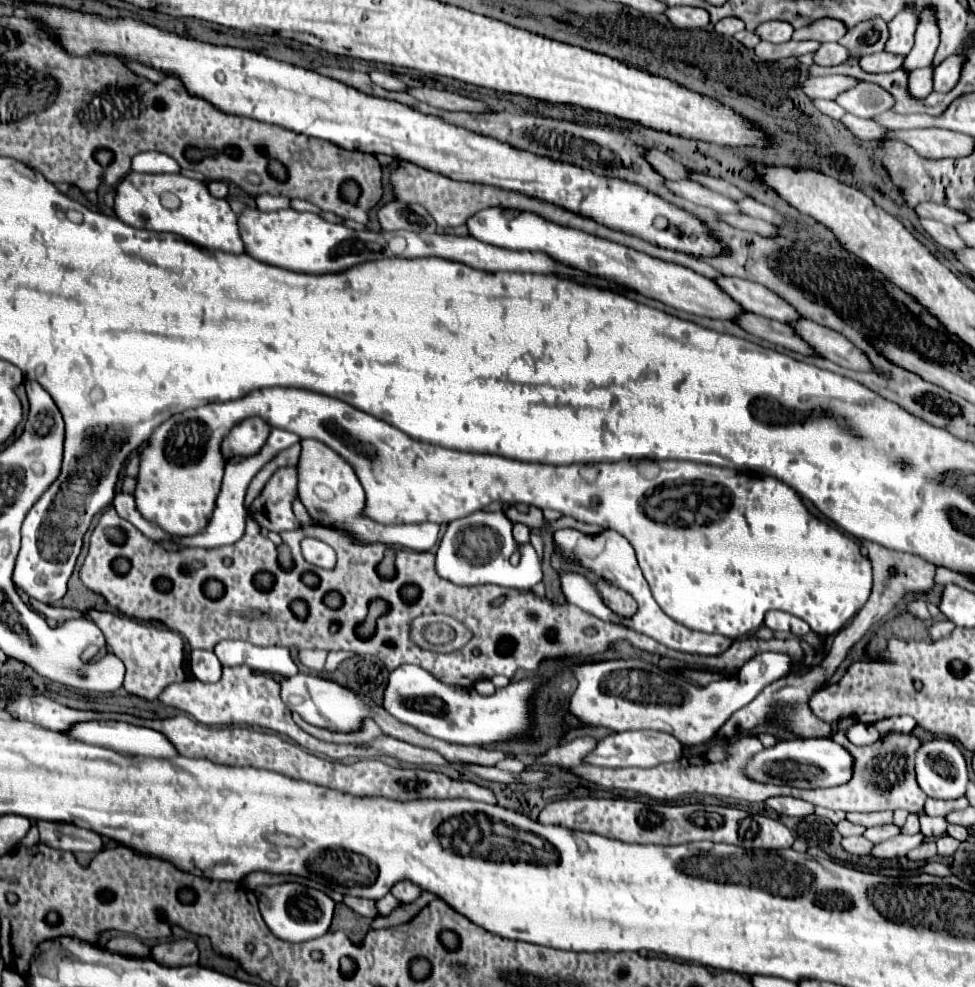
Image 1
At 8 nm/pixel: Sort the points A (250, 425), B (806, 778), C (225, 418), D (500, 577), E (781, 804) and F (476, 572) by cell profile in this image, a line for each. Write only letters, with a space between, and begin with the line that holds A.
A
B
C
D F
E

